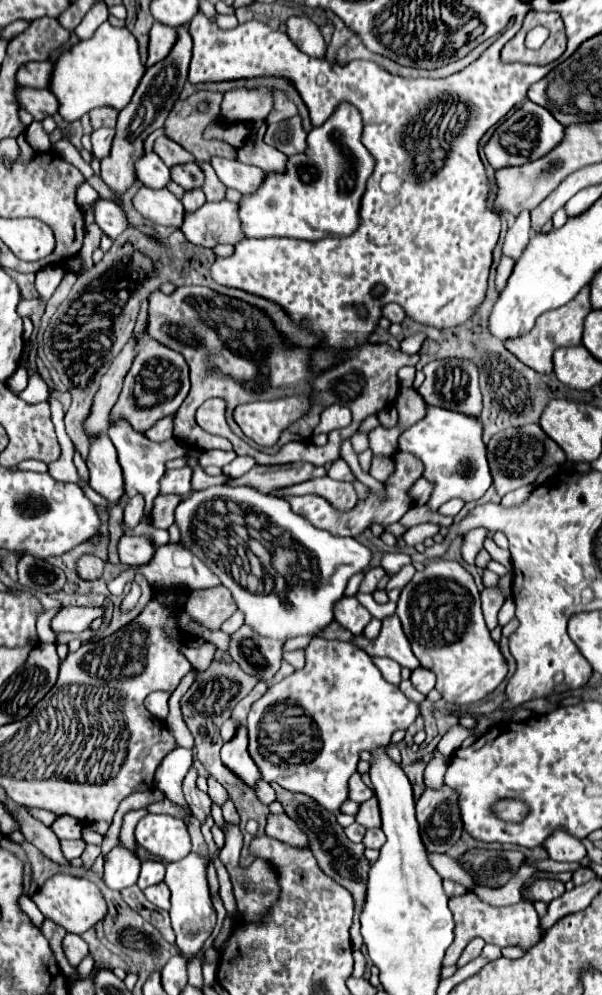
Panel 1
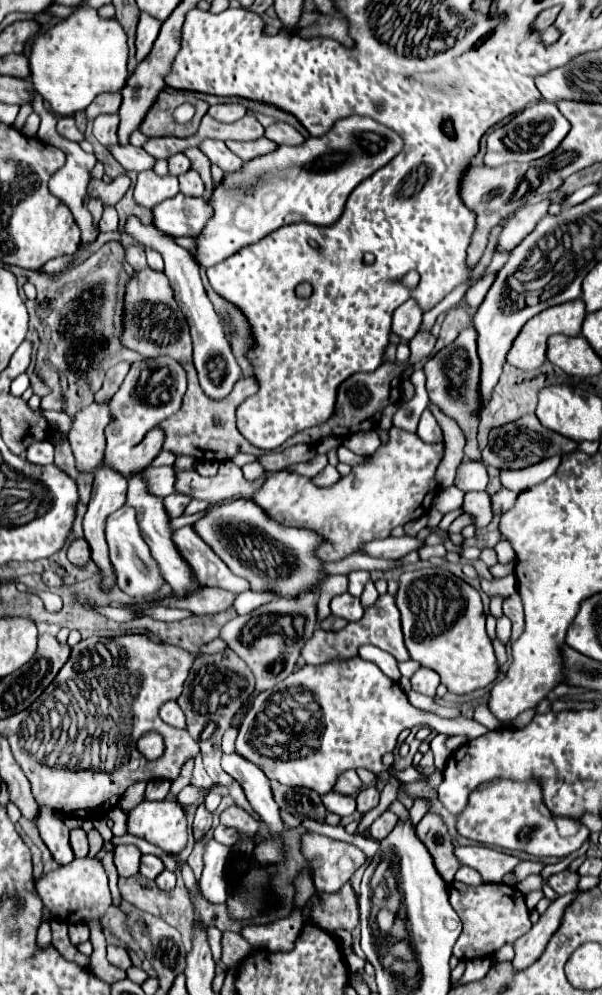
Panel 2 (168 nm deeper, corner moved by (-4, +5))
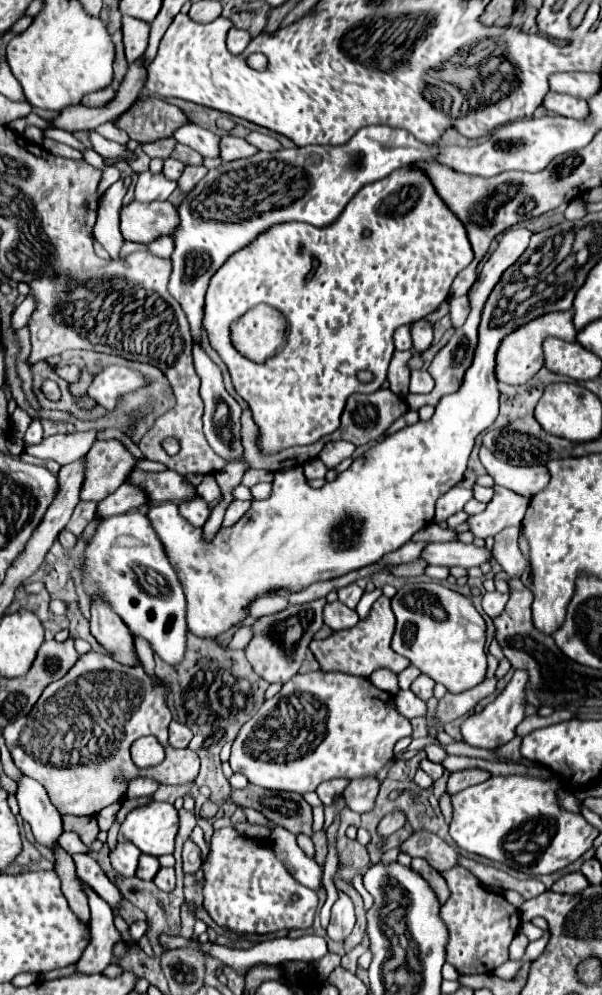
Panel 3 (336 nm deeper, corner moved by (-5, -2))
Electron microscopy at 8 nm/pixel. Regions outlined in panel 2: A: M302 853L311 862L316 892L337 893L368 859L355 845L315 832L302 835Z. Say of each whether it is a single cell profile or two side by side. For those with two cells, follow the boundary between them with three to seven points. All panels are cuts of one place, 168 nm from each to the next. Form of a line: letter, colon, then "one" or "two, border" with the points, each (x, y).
A: one

